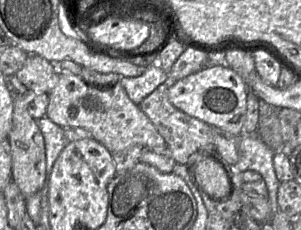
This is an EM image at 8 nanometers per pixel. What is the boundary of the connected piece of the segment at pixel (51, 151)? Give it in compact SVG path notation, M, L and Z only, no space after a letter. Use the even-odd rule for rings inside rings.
M47 116L38 119L37 124L44 137L45 142L46 178L44 186L36 194L40 195L40 200L41 198L45 198L45 200L47 200L48 202L49 177L52 171L52 167L61 151L67 146L70 141L64 134L64 128L55 124Z

